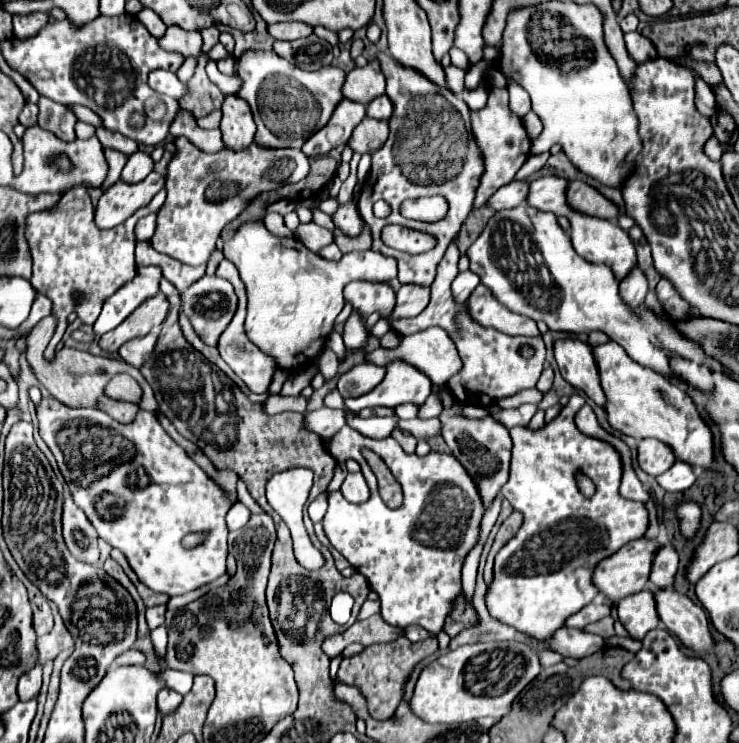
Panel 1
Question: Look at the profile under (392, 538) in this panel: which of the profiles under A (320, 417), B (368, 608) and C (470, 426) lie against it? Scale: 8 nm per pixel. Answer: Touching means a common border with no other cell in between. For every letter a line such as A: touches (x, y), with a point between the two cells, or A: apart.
A: touches (337, 431)
B: touches (379, 605)
C: touches (471, 478)

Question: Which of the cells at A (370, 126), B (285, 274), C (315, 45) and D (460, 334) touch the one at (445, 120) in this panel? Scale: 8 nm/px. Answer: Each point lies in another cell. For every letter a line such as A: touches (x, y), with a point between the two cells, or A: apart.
A: touches (386, 139)
B: touches (390, 256)
C: apart
D: touches (440, 260)

